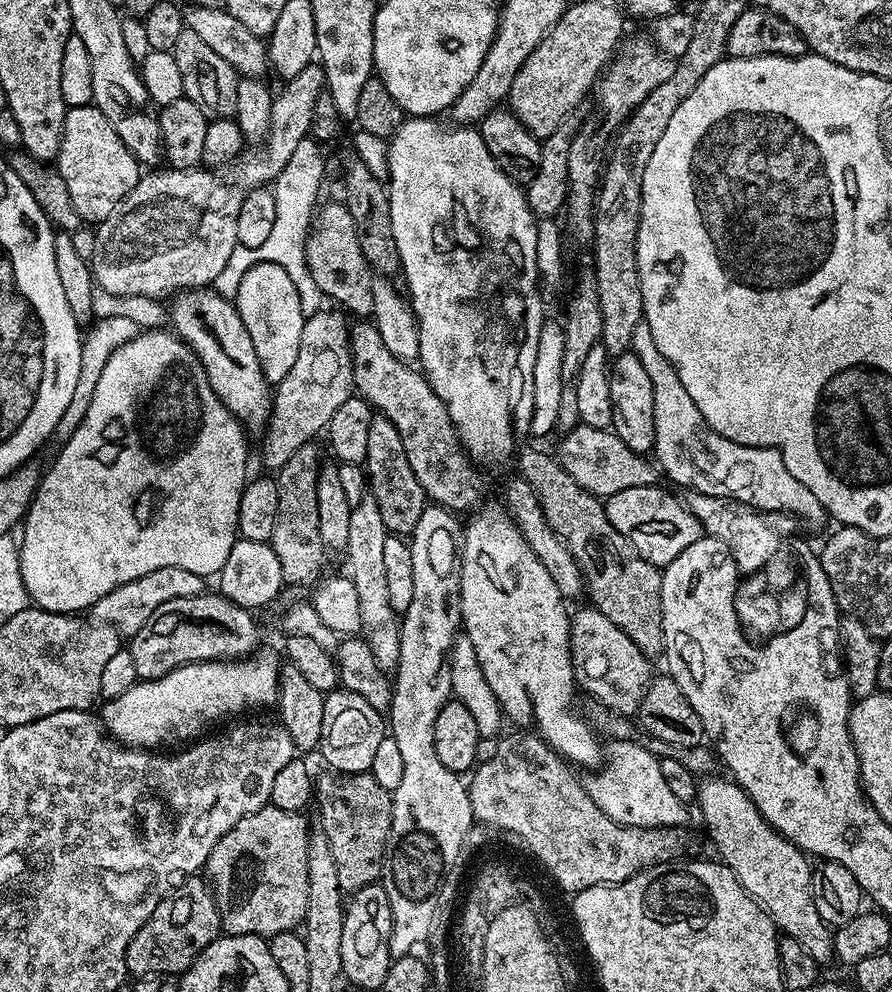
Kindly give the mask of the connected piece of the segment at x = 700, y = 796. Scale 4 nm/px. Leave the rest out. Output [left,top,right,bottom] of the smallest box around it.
[696,776,835,966]

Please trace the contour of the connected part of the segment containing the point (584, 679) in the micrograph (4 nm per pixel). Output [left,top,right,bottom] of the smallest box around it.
[570,606,654,717]

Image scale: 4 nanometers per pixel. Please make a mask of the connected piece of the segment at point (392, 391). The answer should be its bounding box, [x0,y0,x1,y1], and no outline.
[350,323,481,514]

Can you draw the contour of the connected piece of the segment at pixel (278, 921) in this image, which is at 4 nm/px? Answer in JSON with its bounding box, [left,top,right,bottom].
[206,806,310,938]

